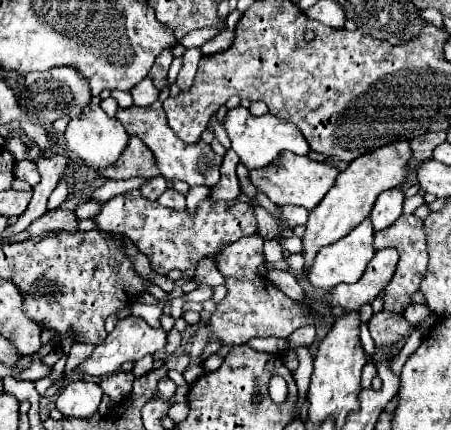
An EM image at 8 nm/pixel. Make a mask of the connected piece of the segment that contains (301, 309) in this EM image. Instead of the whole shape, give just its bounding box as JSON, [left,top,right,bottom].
[183,234,319,384]

